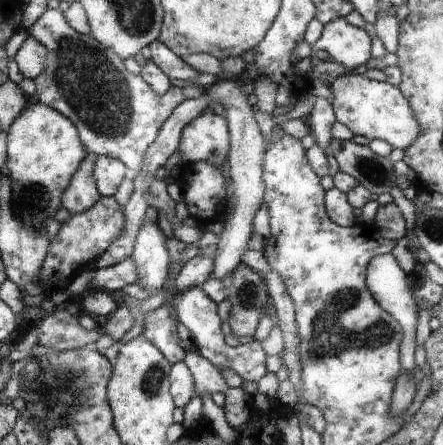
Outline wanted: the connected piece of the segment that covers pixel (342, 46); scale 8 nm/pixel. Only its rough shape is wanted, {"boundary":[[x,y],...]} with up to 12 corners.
{"boundary":[[344,17],[311,45],[314,75],[332,79],[365,66],[371,35]]}

